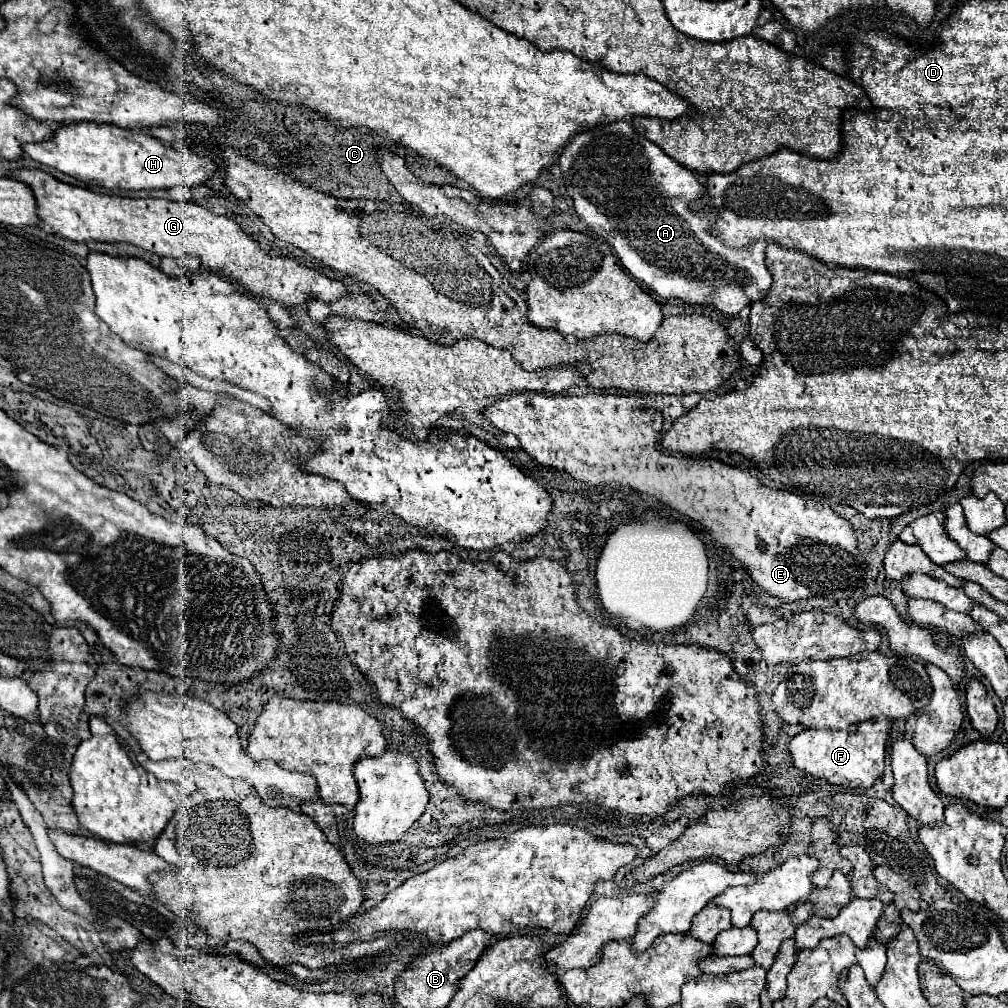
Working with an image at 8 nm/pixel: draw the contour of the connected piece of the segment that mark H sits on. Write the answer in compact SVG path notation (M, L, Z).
M94 122L62 126L54 132L52 140L26 144L24 152L32 160L74 176L84 184L94 184L108 190L168 190L174 186L184 186L184 176L188 176L188 188L196 188L208 182L214 170L214 162L208 156L198 156L188 147L175 149L172 144L164 144L144 130L126 130L120 126Z

